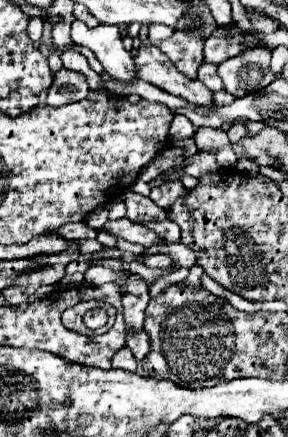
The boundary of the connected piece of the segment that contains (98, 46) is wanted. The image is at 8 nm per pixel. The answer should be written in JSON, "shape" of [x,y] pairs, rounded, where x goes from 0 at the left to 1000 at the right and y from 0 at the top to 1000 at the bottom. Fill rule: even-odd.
{"shape":[[[260,43],[247,57],[247,89],[281,108],[309,108],[385,176],[420,185],[448,185],[469,176],[462,130],[420,103],[413,62],[337,57],[309,66],[288,48]]]}

